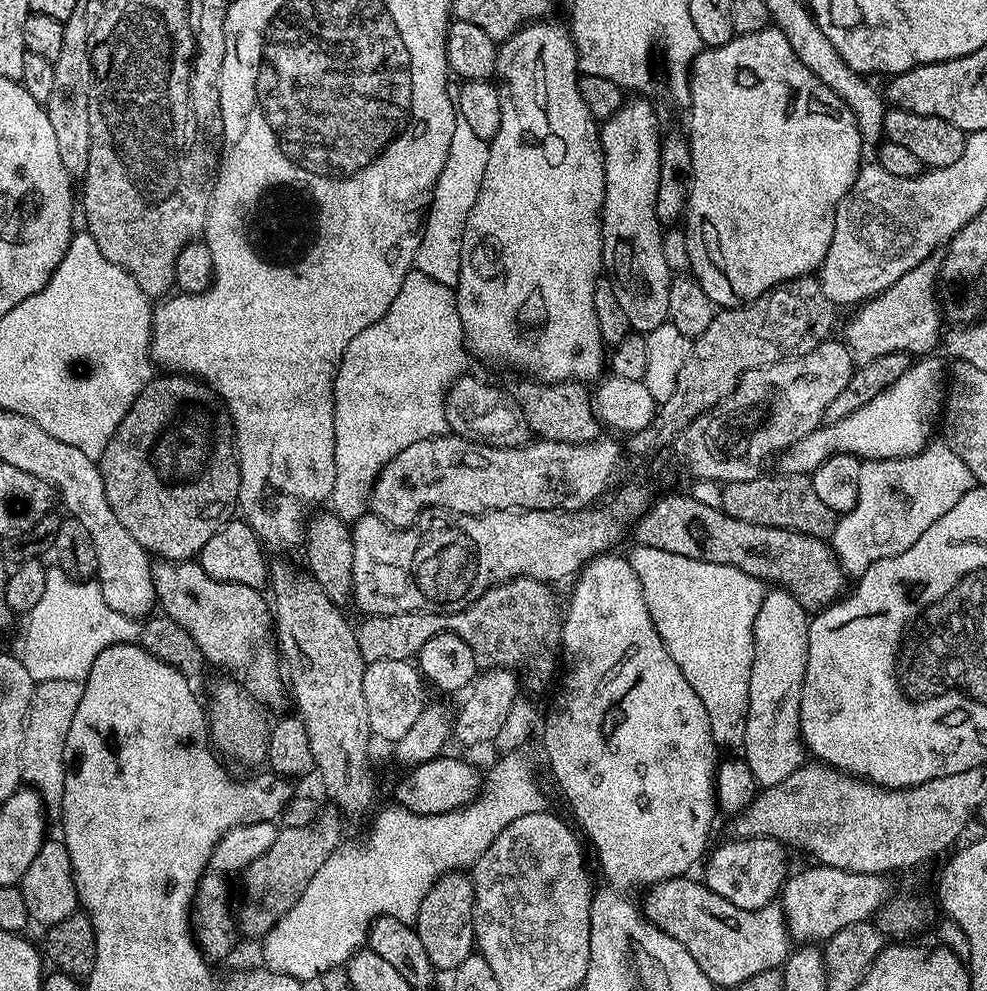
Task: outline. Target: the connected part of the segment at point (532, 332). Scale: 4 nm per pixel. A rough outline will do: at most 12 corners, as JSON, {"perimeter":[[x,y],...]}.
{"perimeter":[[569,29],[499,45],[473,357],[596,382],[604,151]]}

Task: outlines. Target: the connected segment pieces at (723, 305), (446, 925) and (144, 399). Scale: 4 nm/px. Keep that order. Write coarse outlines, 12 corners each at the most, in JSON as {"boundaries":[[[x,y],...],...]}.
{"boundaries":[[[775,26],[692,60],[688,266],[721,309],[823,264],[853,112]],[[467,871],[447,872],[414,925],[433,968],[474,954],[475,897]],[[195,376],[138,394],[98,463],[161,561],[237,507],[228,410]]]}

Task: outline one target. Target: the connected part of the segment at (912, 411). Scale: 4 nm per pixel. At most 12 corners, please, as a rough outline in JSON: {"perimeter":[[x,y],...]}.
{"perimeter":[[929,354],[894,386],[778,457],[811,474],[839,452],[861,461],[928,447],[946,399]]}

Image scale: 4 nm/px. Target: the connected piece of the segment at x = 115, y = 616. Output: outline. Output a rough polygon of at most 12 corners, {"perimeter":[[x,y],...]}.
{"perimeter":[[48,568],[20,659],[36,684],[86,680],[135,617],[97,581]]}

